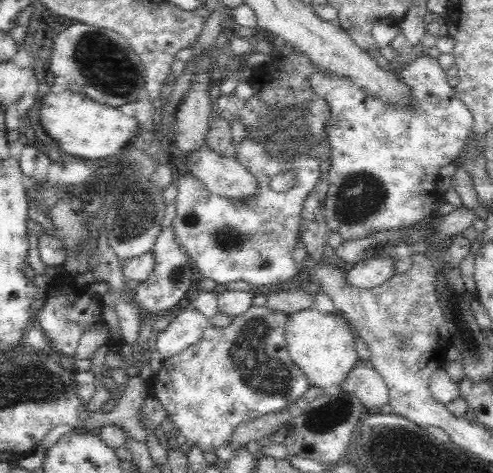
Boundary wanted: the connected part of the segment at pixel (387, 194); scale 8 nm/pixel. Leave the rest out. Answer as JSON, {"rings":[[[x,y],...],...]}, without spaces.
{"rings":[[[424,53],[423,55],[408,56],[408,61],[401,68],[394,71],[396,82],[406,86],[404,93],[400,99],[385,99],[381,95],[373,95],[362,87],[357,81],[354,81],[345,73],[334,73],[325,75],[321,71],[314,70],[311,77],[311,89],[318,98],[324,100],[326,108],[328,108],[328,118],[324,123],[324,132],[326,133],[327,141],[331,147],[331,168],[329,169],[329,189],[325,200],[325,214],[328,219],[330,231],[338,232],[344,240],[363,239],[370,233],[378,231],[394,230],[403,226],[412,226],[416,224],[423,216],[428,216],[432,205],[441,199],[441,194],[437,191],[436,183],[440,177],[440,169],[455,164],[458,159],[461,149],[468,139],[470,132],[473,130],[473,115],[466,107],[463,99],[456,93],[455,87],[448,84],[448,79],[453,73],[453,70],[447,71],[442,68],[438,57]]]}

